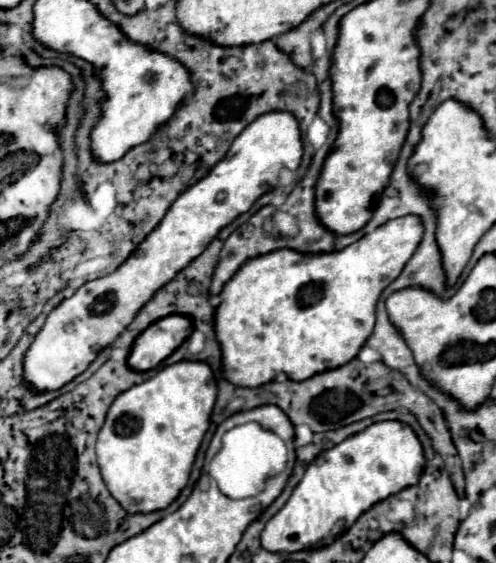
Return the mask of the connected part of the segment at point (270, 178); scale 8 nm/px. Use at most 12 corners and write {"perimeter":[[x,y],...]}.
{"perimeter":[[268,112],[114,272],[48,314],[22,380],[60,390],[302,160]]}

